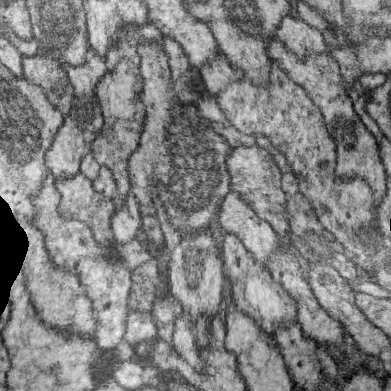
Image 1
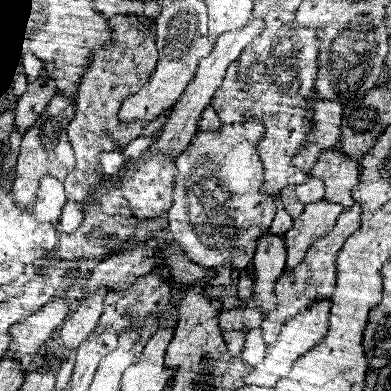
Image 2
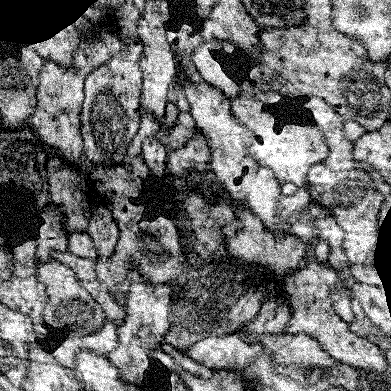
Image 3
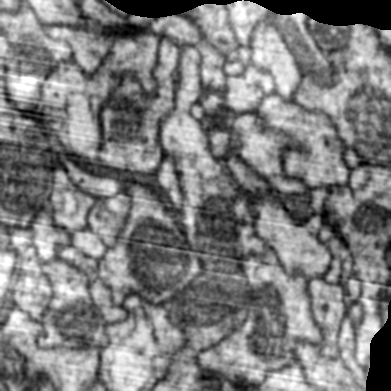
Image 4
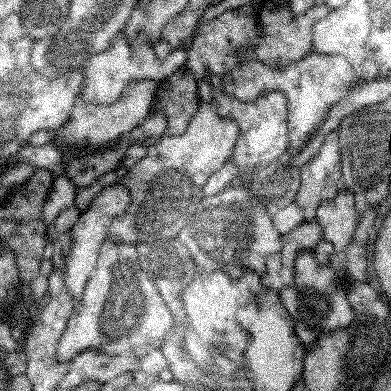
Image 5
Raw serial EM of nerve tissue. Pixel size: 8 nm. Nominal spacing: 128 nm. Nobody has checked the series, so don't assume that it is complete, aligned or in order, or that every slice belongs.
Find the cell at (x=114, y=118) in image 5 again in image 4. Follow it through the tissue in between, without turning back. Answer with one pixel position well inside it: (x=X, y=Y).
(x=315, y=158)

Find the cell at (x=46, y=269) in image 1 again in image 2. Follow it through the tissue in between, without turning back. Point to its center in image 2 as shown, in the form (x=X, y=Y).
(x=298, y=336)

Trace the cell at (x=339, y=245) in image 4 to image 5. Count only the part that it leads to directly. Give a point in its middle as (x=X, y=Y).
(x=70, y=216)

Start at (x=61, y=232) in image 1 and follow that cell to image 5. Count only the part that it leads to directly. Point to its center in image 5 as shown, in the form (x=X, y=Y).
(x=319, y=305)

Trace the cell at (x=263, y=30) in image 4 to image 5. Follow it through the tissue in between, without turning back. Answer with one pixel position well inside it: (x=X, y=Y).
(x=108, y=74)

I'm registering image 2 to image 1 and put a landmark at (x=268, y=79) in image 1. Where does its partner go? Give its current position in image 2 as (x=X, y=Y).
(x=154, y=79)

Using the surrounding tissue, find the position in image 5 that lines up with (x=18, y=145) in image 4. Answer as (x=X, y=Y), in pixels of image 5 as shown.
(x=370, y=102)

